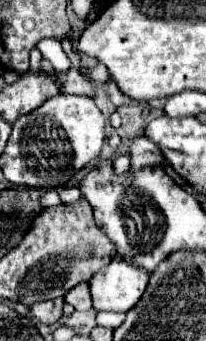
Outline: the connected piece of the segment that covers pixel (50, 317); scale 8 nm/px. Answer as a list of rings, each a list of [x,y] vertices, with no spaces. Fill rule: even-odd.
[[[56,298],[56,300],[32,304],[30,310],[36,316],[36,320],[40,320],[44,324],[54,324],[54,322],[58,322],[62,318],[62,304],[64,304],[64,300]]]

